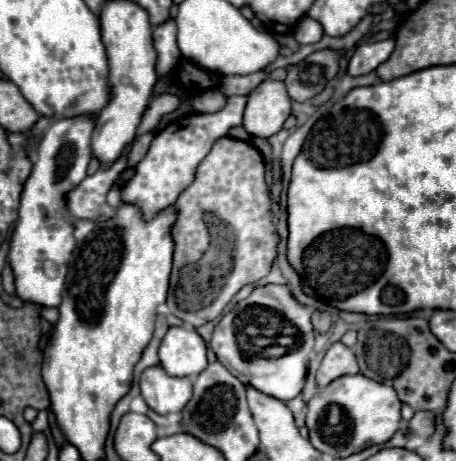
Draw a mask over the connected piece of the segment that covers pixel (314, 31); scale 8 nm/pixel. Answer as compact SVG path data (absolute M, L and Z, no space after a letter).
M310 16L300 18L300 22L296 24L296 30L294 30L294 38L298 40L298 44L318 42L320 40L320 24Z

